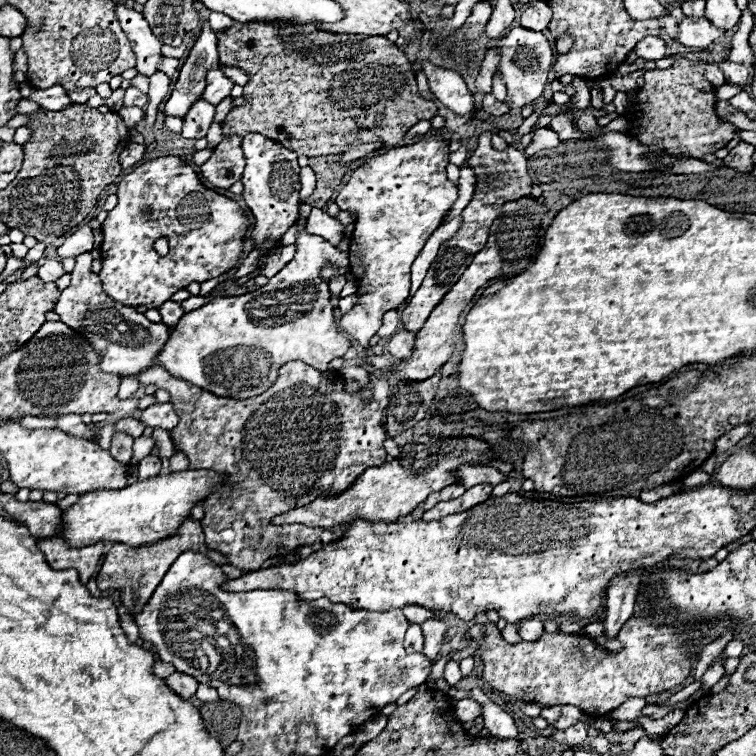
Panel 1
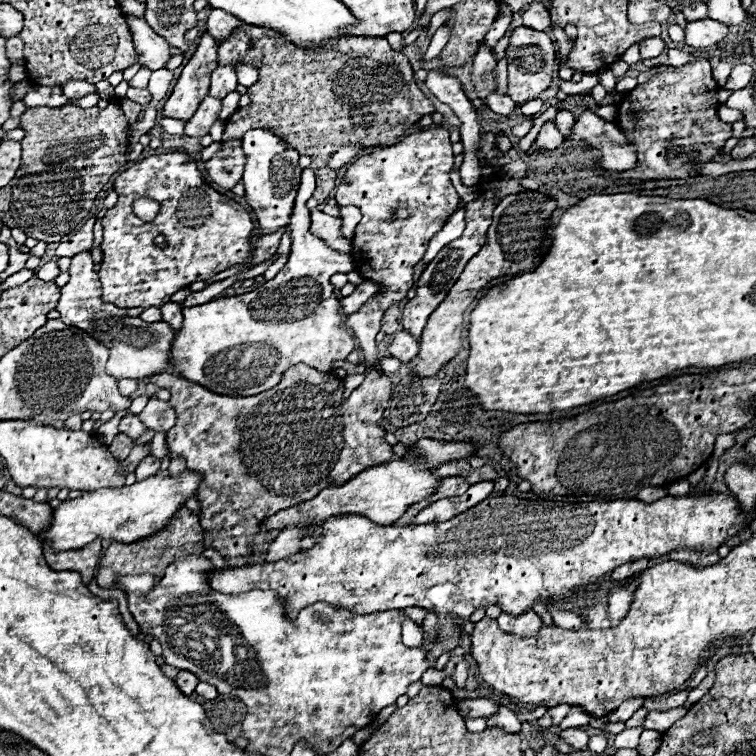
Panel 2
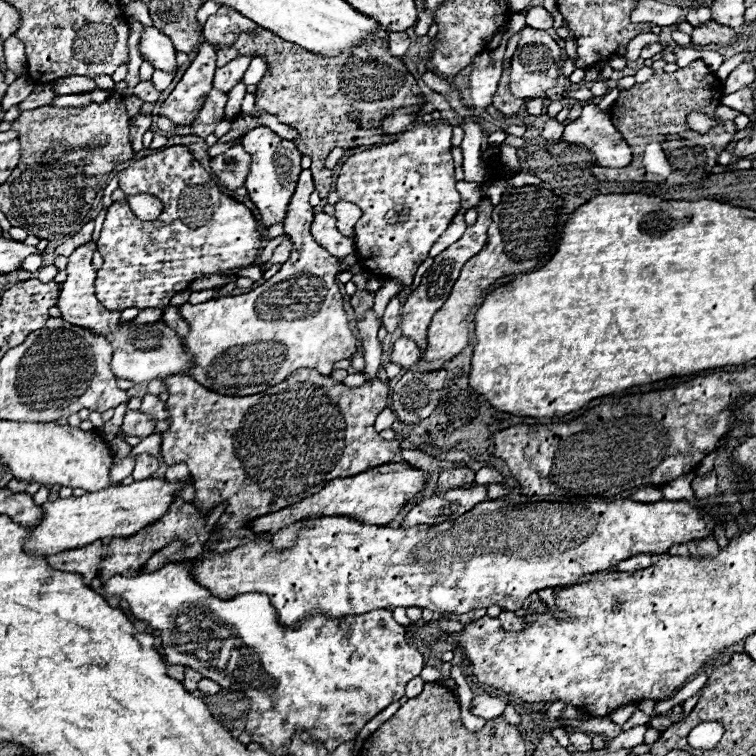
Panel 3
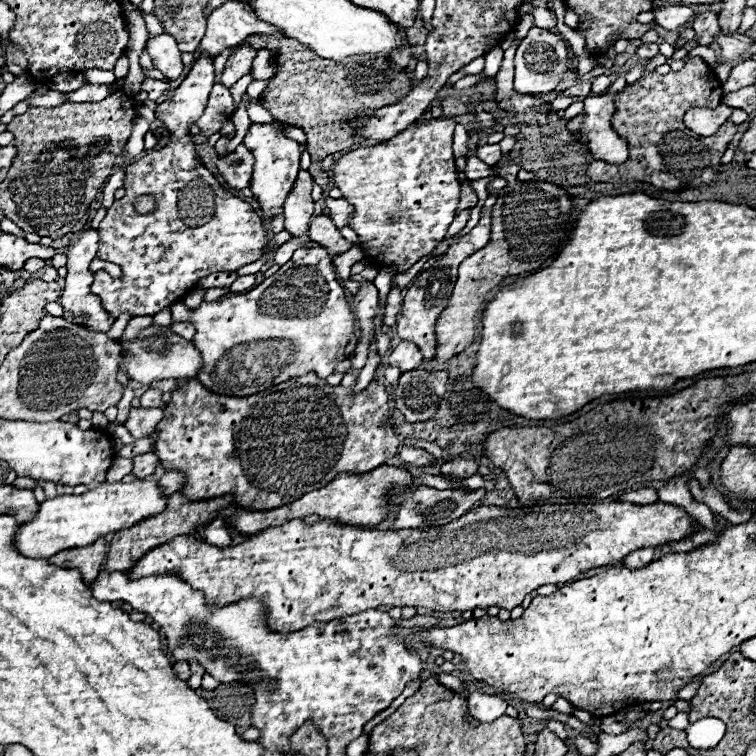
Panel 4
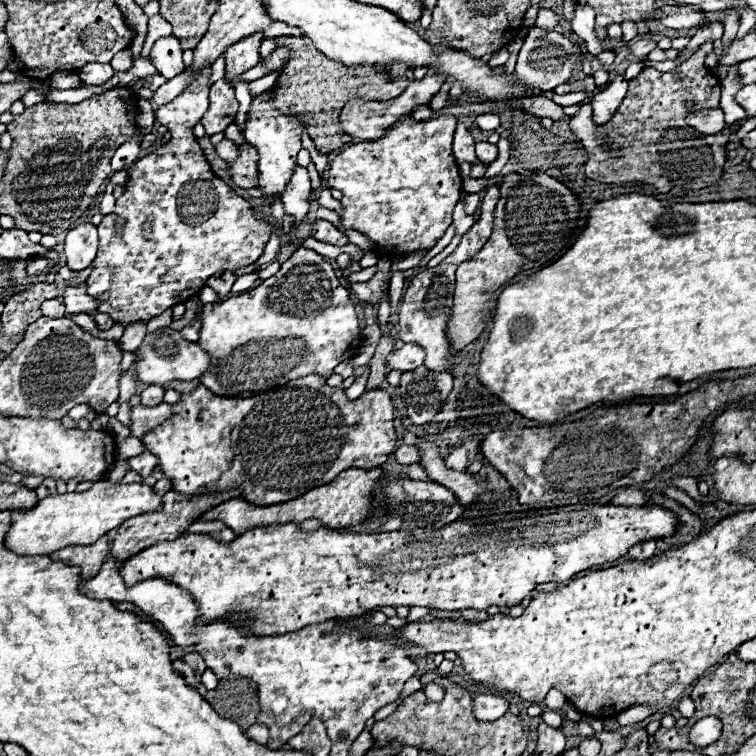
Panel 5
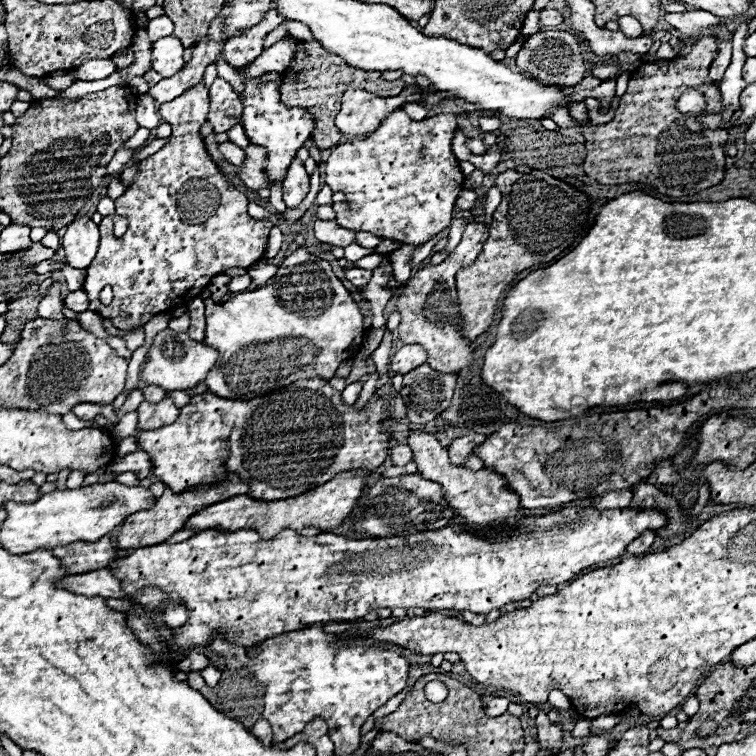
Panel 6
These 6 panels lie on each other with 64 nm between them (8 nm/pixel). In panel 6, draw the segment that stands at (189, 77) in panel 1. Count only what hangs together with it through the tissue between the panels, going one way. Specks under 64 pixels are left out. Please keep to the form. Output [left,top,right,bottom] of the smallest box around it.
[82,82,272,332]

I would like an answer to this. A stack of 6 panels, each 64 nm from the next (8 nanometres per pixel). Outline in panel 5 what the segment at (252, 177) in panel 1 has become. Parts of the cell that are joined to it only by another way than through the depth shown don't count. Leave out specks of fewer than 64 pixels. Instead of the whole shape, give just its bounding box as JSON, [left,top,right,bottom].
[246,90,306,204]

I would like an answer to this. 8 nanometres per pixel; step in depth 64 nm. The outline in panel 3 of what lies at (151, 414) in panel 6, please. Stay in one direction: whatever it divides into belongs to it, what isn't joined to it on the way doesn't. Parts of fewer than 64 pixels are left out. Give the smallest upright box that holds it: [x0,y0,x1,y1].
[122,412,154,438]

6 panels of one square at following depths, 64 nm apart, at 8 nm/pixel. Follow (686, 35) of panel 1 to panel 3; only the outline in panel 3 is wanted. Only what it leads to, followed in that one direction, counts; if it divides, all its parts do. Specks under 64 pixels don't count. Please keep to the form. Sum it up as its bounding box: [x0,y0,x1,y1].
[692,20,736,46]

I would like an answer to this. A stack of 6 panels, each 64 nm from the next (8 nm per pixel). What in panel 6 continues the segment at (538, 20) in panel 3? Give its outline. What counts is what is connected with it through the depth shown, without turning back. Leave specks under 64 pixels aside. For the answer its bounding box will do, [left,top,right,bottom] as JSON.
[540,10,562,28]

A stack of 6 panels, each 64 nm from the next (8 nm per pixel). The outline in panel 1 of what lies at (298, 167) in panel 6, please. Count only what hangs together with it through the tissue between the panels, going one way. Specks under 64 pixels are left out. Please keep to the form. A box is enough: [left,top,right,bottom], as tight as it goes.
[156,166,350,400]

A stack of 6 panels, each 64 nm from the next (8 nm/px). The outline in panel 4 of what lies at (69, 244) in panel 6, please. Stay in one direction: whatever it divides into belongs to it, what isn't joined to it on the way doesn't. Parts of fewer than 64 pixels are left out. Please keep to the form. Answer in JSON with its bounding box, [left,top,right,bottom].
[60,230,114,332]

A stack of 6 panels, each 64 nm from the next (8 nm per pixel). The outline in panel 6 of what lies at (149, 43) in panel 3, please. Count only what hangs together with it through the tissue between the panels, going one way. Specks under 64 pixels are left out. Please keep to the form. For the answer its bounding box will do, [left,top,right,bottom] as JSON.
[152,36,184,78]

